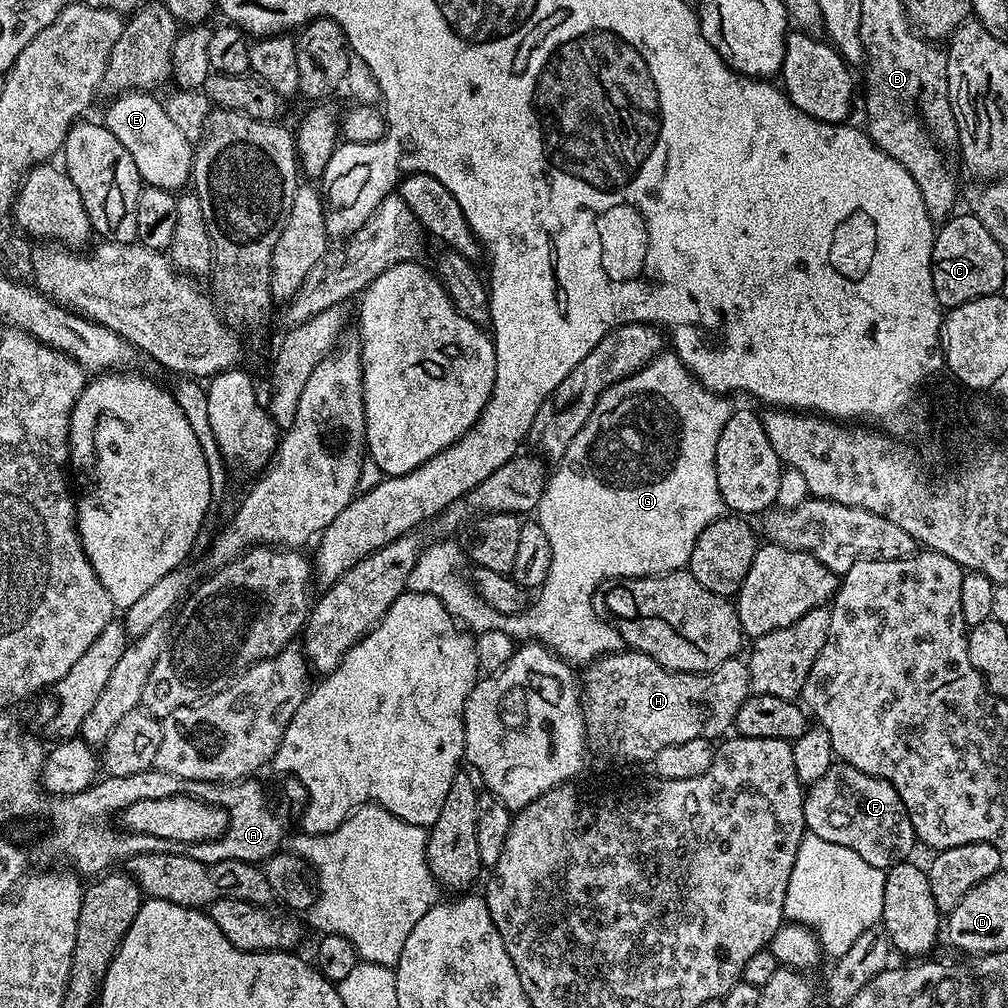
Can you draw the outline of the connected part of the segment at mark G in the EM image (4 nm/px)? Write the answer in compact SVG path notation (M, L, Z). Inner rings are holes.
M668 350L663 354L656 356L655 359L649 361L639 372L633 373L632 376L625 377L624 380L617 381L606 389L597 399L597 404L593 408L593 412L586 419L585 425L582 426L578 434L574 435L573 441L570 442L565 456L562 457L555 465L556 473L547 477L544 493L540 499L540 505L535 510L534 516L538 523L542 526L542 530L546 530L546 538L550 538L550 574L546 578L546 582L542 585L540 597L527 609L527 612L516 613L514 615L502 614L494 610L484 599L480 598L475 587L464 578L460 572L462 566L462 554L459 548L454 544L455 541L435 541L427 545L415 563L414 570L410 572L407 580L420 580L420 593L430 594L437 597L443 605L446 606L447 612L455 619L470 629L473 633L480 635L489 633L490 630L502 630L504 634L510 637L514 642L521 639L520 628L524 628L528 623L534 628L536 636L535 643L543 644L562 660L567 660L573 666L587 666L593 660L597 660L599 656L609 656L611 652L617 651L621 647L620 632L617 628L606 623L602 618L598 618L598 614L592 605L592 596L596 593L599 584L606 580L614 580L617 578L635 578L637 576L662 576L666 572L675 572L683 569L688 563L690 554L694 550L694 542L698 542L698 534L702 534L702 530L706 530L706 526L710 526L710 522L719 520L725 515L726 509L724 499L718 490L718 474L716 473L716 451L718 450L718 434L722 434L722 426L726 426L726 422L730 422L730 414L734 410L734 404L728 401L727 395L719 392L711 392L709 388L704 387L695 376L689 372L688 367L676 356L675 351Z

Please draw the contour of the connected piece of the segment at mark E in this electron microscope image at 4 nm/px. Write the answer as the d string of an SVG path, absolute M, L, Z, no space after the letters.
M148 90L119 93L113 99L116 101L105 110L102 123L122 146L126 146L126 150L130 150L130 158L134 158L134 166L138 166L138 174L145 185L180 190L189 183L192 175L194 144L189 136L178 130L178 126L174 126L163 103L152 95Z

